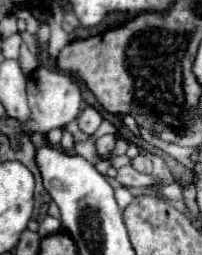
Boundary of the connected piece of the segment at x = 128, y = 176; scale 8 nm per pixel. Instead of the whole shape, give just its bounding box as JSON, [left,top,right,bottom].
[116,166,162,188]

